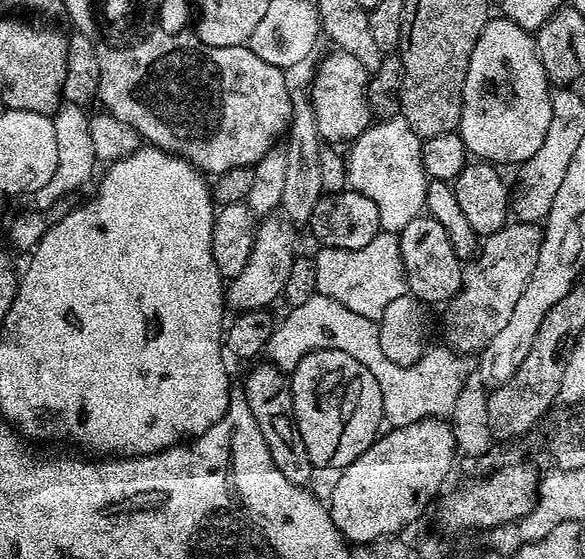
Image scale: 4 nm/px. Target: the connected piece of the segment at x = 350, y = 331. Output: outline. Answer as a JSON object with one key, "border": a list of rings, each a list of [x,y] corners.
{"border":[[[317,293],[306,304],[298,304],[287,311],[284,323],[273,329],[266,347],[267,357],[273,366],[285,372],[291,372],[306,356],[315,350],[341,350],[346,356],[354,356],[358,364],[370,368],[384,393],[384,412],[389,427],[414,424],[427,418],[444,418],[451,415],[455,401],[462,392],[470,366],[459,353],[453,352],[447,345],[441,344],[425,349],[421,358],[409,367],[394,364],[382,352],[379,328],[375,321],[352,312],[349,308]]]}

